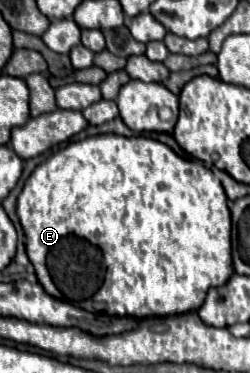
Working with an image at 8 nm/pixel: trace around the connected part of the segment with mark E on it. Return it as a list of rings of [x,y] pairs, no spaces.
[[[98,134],[78,142],[70,142],[66,148],[52,154],[46,162],[42,162],[26,180],[18,204],[16,204],[18,220],[26,234],[26,252],[36,270],[38,282],[44,286],[48,294],[58,300],[66,300],[74,306],[80,306],[88,312],[104,312],[110,316],[132,316],[132,318],[148,318],[148,316],[170,316],[182,314],[190,310],[198,310],[206,298],[208,288],[222,286],[234,272],[232,254],[230,254],[230,210],[228,198],[220,184],[220,180],[198,160],[180,158],[166,144],[146,138],[146,136],[118,136],[118,134]]]

